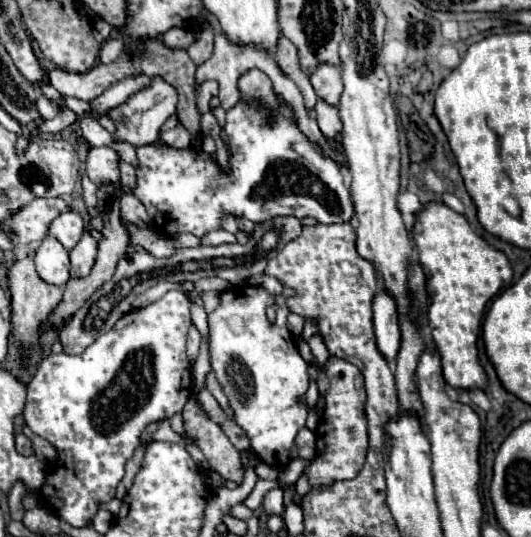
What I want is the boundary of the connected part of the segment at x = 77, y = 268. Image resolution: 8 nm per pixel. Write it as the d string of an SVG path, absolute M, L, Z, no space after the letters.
M87 226L87 232L83 234L83 238L79 240L79 244L69 252L71 258L71 278L83 278L85 274L89 274L89 270L93 268L97 256L97 242L91 236L91 226Z

